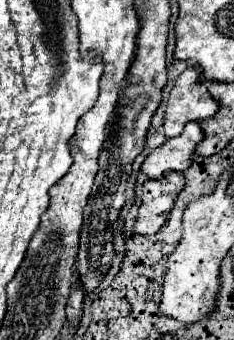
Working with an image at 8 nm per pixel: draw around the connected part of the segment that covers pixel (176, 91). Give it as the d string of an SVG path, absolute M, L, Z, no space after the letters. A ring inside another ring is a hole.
M185 69L169 93L163 131L167 137L177 137L189 121L203 121L217 113L217 101L209 95L207 83L199 79L197 69Z

